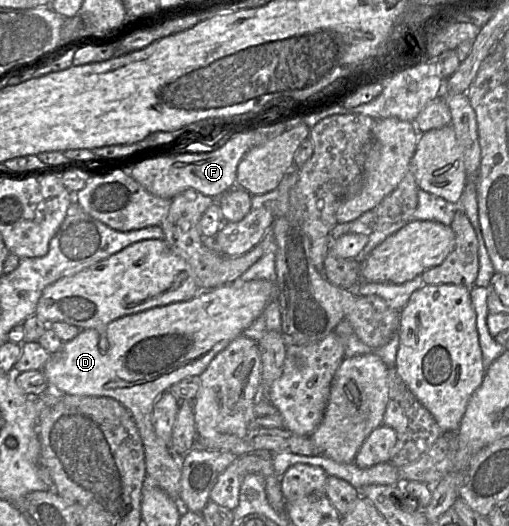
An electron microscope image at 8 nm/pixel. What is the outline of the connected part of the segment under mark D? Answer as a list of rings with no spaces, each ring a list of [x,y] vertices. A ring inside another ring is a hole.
[[[264,279],[242,280],[225,283],[211,290],[200,290],[189,300],[152,307],[113,320],[106,326],[85,328],[61,348],[50,355],[42,368],[49,388],[56,392],[74,396],[110,397],[130,413],[134,419],[145,450],[147,476],[171,498],[179,501],[181,468],[179,459],[165,445],[155,432],[153,409],[160,394],[182,379],[198,375],[207,368],[210,361],[232,340],[242,334],[263,312],[266,306],[278,300],[276,283]]]

